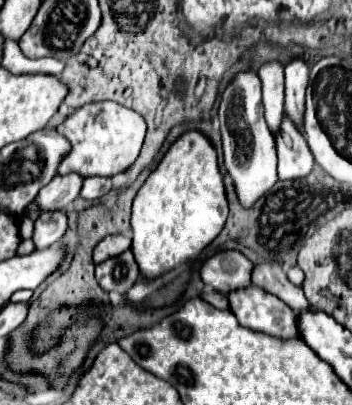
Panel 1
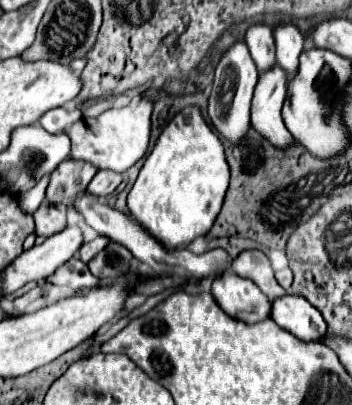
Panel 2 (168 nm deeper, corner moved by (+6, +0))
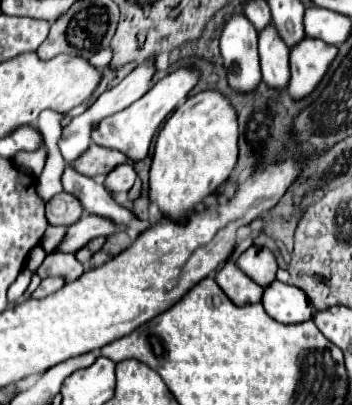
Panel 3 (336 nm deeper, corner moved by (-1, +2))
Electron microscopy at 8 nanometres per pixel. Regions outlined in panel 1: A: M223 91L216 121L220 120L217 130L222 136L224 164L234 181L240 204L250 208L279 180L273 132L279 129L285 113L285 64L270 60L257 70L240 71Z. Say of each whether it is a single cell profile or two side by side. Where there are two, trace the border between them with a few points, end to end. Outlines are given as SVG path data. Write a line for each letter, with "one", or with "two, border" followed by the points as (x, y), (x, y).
A: two, border (257, 70), (256, 72), (260, 80), (264, 120), (272, 132)

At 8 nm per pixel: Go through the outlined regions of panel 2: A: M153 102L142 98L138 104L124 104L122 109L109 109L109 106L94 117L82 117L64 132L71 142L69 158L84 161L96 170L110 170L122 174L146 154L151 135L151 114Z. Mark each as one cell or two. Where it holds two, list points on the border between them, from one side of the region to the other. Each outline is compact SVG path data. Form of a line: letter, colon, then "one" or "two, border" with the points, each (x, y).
A: one

